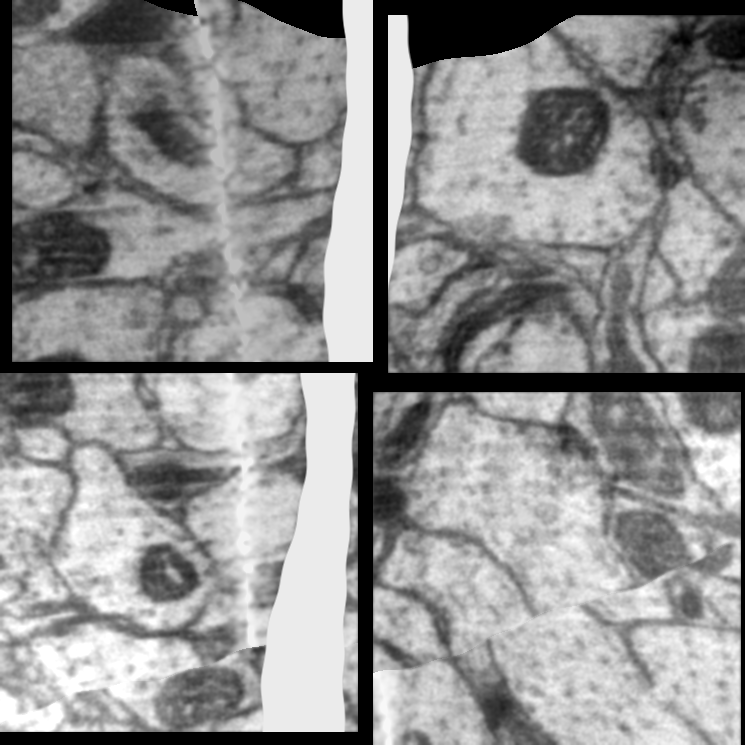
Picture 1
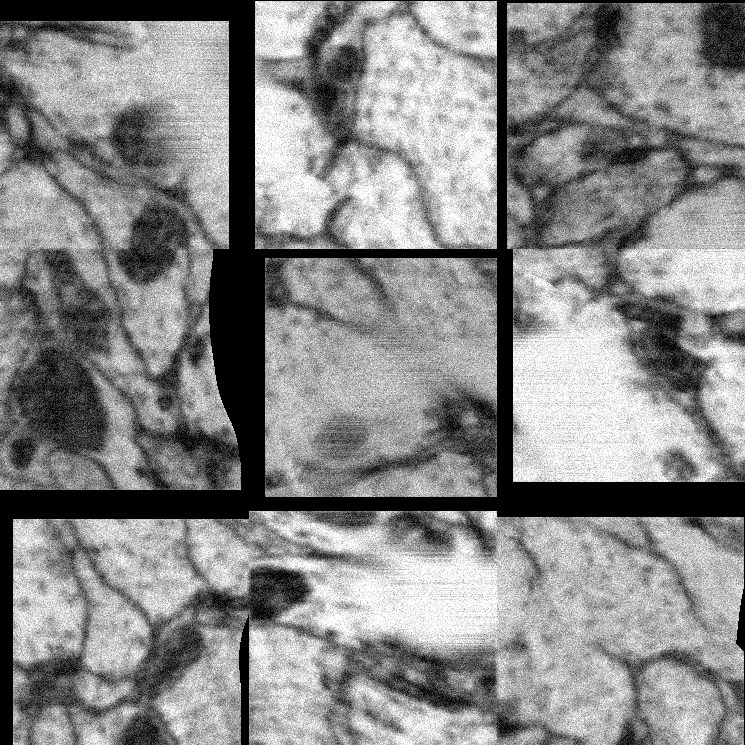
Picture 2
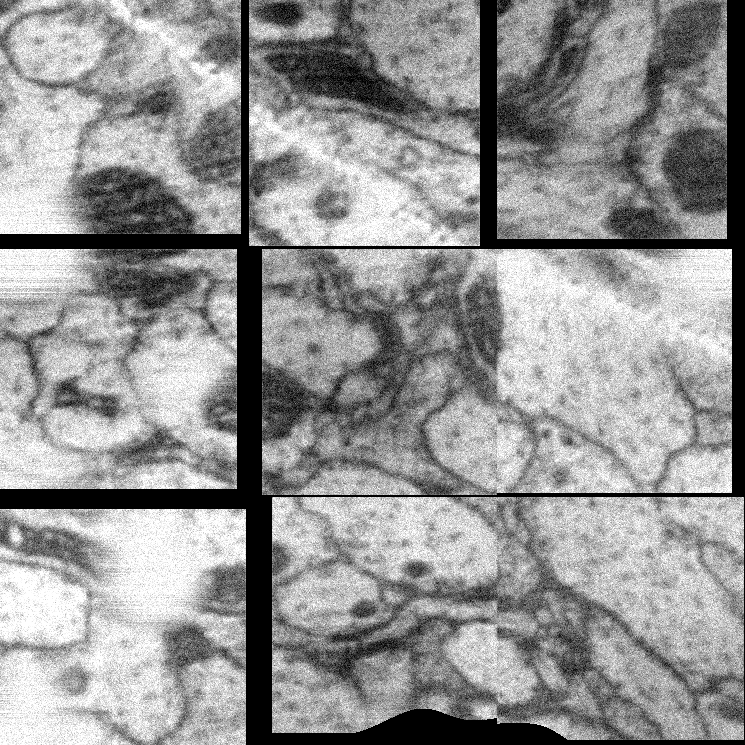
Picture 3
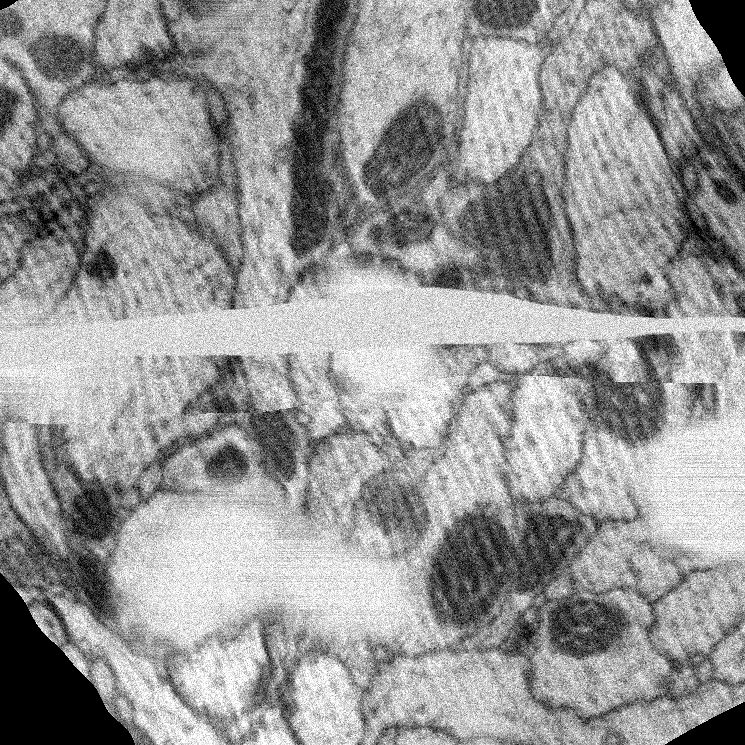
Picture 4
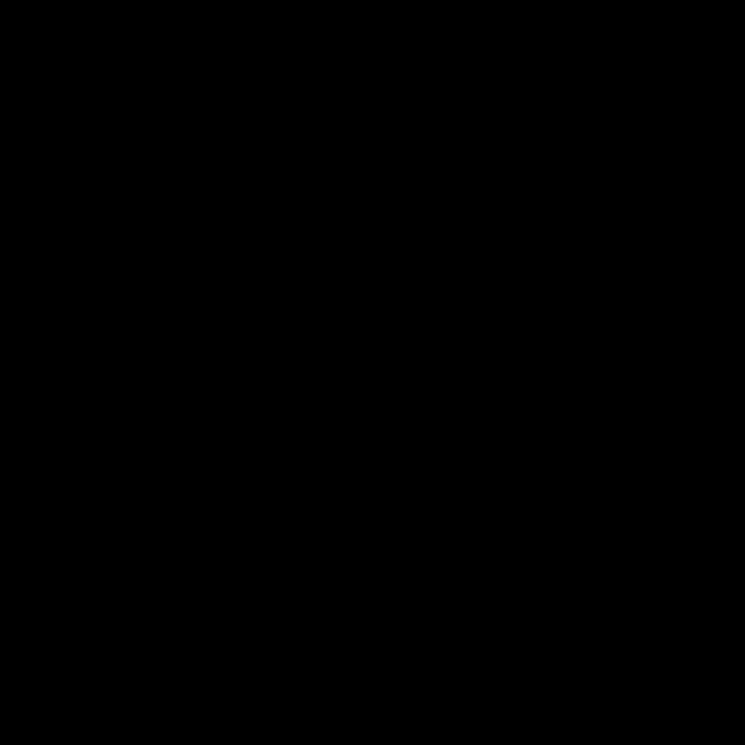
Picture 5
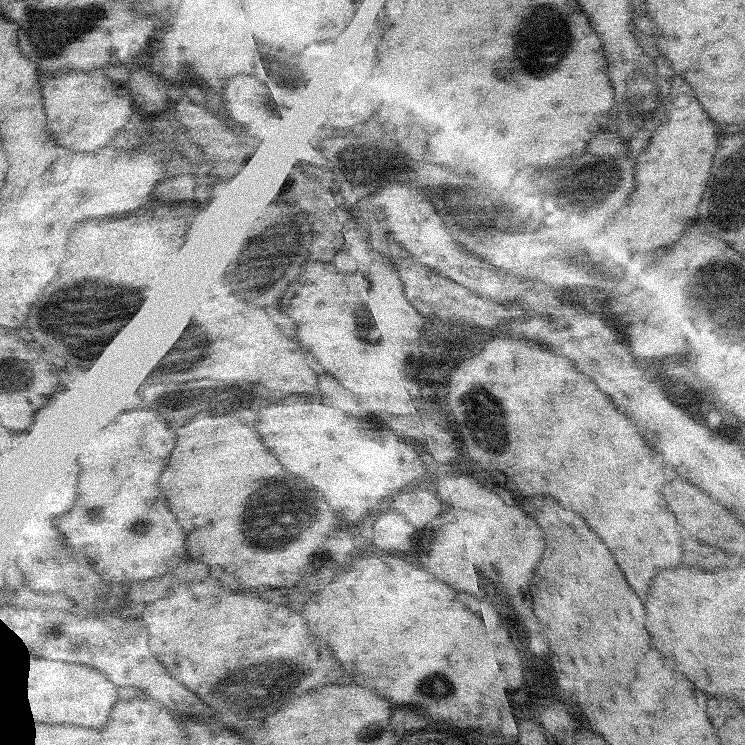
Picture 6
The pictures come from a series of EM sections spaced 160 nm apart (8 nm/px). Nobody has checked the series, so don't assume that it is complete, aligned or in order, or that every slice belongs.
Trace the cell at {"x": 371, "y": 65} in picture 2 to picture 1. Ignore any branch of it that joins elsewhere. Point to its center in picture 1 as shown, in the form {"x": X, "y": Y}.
{"x": 522, "y": 491}

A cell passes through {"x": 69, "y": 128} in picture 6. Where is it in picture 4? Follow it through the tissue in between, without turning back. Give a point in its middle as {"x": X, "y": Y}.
{"x": 324, "y": 706}

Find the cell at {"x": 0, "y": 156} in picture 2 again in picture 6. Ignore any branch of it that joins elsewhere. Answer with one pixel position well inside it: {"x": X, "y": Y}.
{"x": 53, "y": 692}

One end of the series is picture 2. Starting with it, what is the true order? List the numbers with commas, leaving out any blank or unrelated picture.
2, 1, 6, 3, 4

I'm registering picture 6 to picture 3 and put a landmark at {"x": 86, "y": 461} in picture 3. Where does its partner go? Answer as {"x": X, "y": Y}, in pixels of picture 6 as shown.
{"x": 124, "y": 593}

